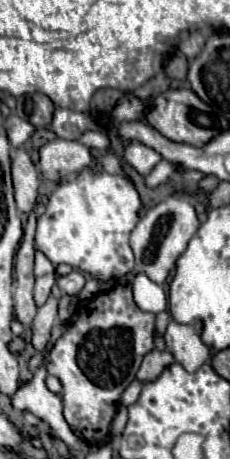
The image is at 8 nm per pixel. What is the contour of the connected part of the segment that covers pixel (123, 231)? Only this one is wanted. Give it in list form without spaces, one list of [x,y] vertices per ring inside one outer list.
[[[84,168],[82,172],[74,174],[70,182],[60,182],[58,188],[50,194],[46,212],[38,218],[36,228],[36,248],[42,250],[52,264],[70,264],[74,270],[86,272],[98,282],[110,282],[116,278],[124,278],[134,272],[134,254],[130,248],[130,232],[136,226],[138,212],[142,208],[140,194],[136,186],[124,174],[108,174],[108,172],[94,172],[92,168]]]

